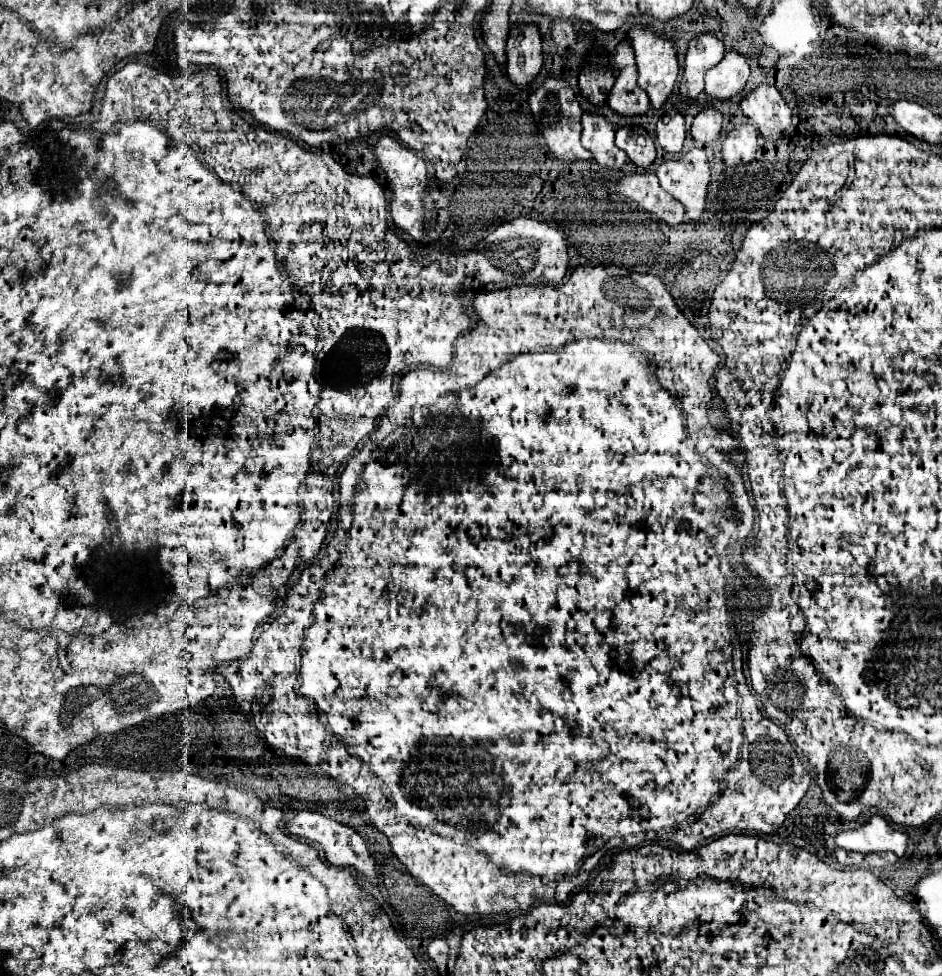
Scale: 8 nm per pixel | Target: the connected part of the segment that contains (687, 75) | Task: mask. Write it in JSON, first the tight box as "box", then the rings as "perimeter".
{"box":[680,34,724,98],"perimeter":[[[700,34],[688,44],[684,74],[680,82],[680,94],[686,98],[698,98],[704,90],[704,72],[716,66],[724,56],[724,42],[712,34]]]}

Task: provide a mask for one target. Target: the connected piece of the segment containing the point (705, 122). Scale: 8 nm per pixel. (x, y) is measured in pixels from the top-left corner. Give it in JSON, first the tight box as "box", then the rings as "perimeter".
{"box":[690,106,722,144],"perimeter":[[[704,106],[702,112],[694,116],[690,134],[694,136],[694,140],[706,144],[714,140],[720,134],[720,130],[722,130],[722,114],[712,106]]]}

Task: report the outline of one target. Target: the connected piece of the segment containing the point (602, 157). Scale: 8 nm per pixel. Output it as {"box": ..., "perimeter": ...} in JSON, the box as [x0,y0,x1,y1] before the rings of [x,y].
{"box":[582,114,628,168],"perimeter":[[[582,114],[582,146],[588,148],[594,160],[606,168],[620,168],[628,160],[626,152],[616,148],[614,126],[602,114]]]}

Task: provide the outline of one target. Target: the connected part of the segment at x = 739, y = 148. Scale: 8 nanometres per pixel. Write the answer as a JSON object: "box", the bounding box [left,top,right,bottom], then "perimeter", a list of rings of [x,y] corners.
{"box":[722,124,756,168],"perimeter":[[[742,124],[730,130],[722,140],[722,158],[730,168],[736,168],[754,158],[756,144],[756,128],[752,124]]]}

